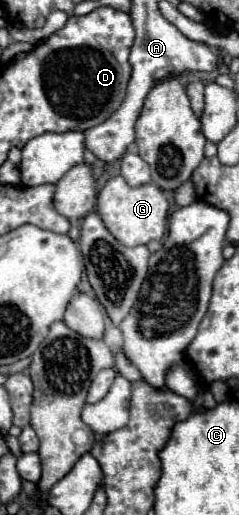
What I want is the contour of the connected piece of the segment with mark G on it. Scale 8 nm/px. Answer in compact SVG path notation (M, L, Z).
M116 175L98 193L96 209L98 209L106 229L126 247L146 245L154 239L162 239L164 233L166 233L168 201L164 197L164 191L154 183L146 183L146 185L140 185L140 187L130 187L120 175Z

